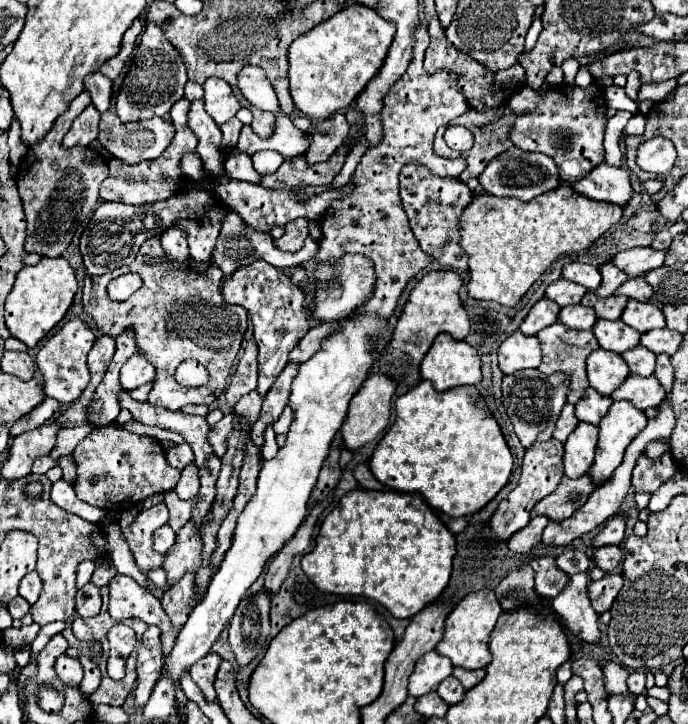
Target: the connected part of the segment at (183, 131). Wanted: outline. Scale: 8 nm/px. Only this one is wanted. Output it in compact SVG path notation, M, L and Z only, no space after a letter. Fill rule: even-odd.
M186 97L178 99L172 105L170 119L172 119L172 123L176 127L176 135L174 135L170 147L166 149L166 153L160 159L156 159L156 161L144 161L136 169L132 165L126 165L126 163L118 161L118 159L110 159L110 175L100 185L100 199L102 201L120 201L120 203L130 203L130 205L140 203L140 201L142 203L144 201L162 201L162 199L168 199L168 197L172 197L176 193L176 185L172 185L172 183L176 183L176 181L186 183L186 179L182 177L182 171L180 171L180 159L182 159L184 153L196 151L196 143L198 143L196 135L192 133L192 129L188 127L188 121L186 121L188 109L190 109L190 103L188 103ZM162 175L168 177L170 183L160 181Z

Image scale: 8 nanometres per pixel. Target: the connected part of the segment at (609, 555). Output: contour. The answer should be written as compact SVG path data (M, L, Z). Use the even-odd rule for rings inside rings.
M606 545L594 551L594 559L604 573L612 573L622 561L622 549L618 545Z

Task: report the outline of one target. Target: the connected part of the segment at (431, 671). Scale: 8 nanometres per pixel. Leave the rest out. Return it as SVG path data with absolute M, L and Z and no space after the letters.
M430 651L422 655L410 675L408 691L412 697L422 697L430 691L436 691L436 687L442 683L444 677L452 675L452 663L448 657L438 655L436 651Z

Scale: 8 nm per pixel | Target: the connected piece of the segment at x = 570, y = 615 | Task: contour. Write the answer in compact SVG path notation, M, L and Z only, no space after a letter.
M574 573L568 575L568 583L564 591L556 599L552 599L552 609L562 617L570 633L576 633L584 643L598 643L598 615L592 611L588 593L588 575Z

